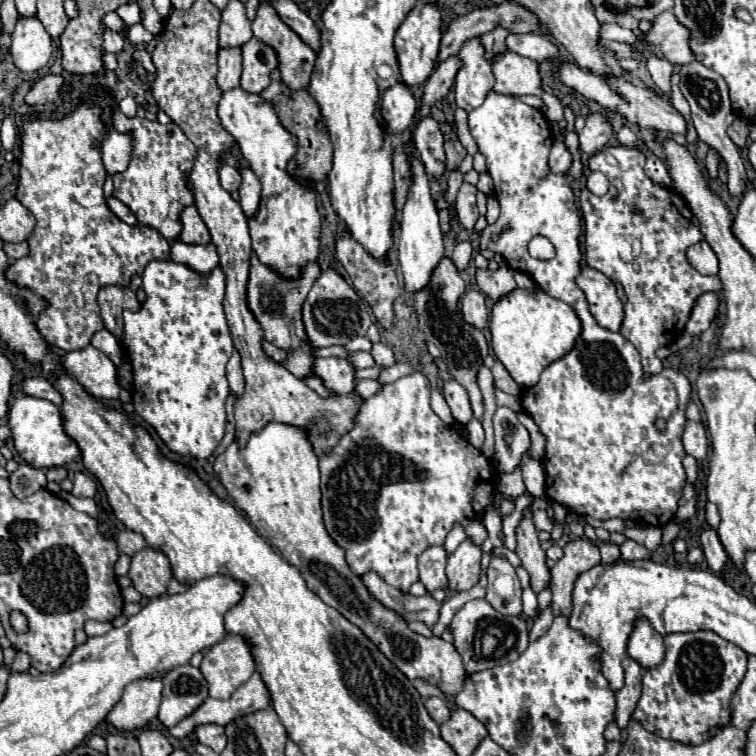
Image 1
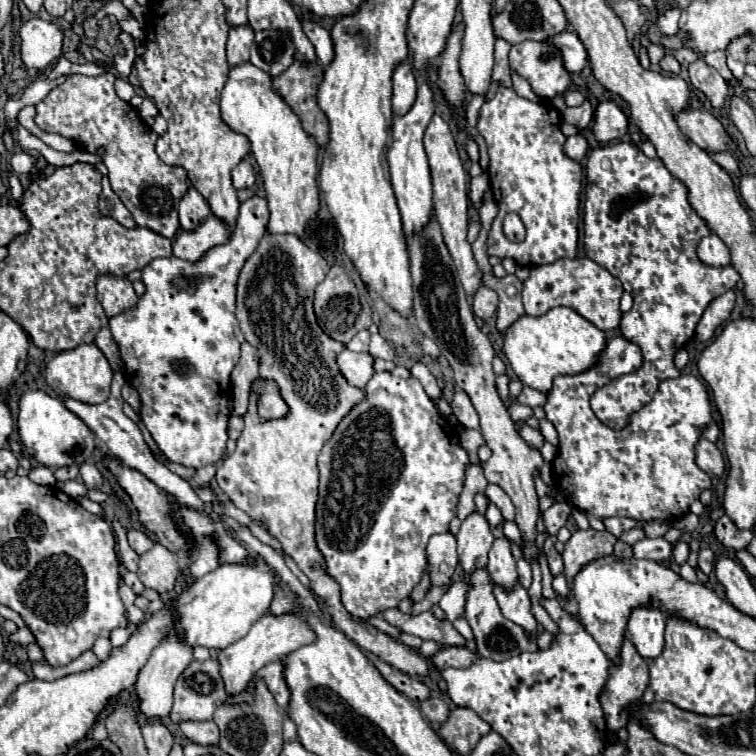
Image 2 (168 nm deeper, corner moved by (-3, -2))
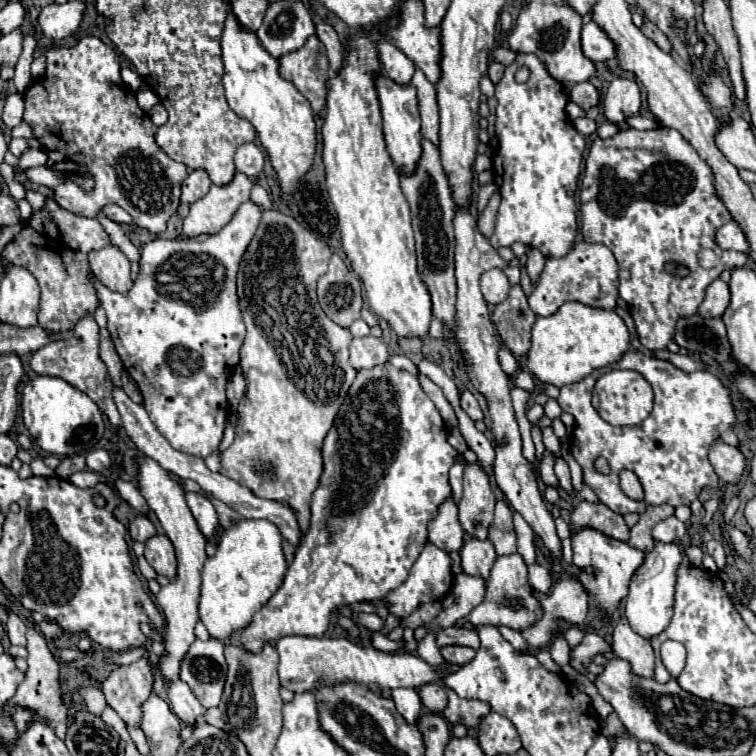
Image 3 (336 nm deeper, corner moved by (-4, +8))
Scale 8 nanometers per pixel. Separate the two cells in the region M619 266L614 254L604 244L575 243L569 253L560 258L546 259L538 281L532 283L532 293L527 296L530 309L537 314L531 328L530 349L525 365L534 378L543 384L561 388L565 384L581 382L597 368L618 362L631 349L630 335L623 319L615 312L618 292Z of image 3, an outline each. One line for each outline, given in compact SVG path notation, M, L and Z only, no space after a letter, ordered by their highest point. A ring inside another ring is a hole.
M575 243L569 253L560 258L546 259L538 281L532 283L532 293L527 296L530 309L537 316L551 316L565 302L580 302L591 308L615 310L617 307L619 266L614 254L604 244Z
M575 301L565 302L551 316L536 317L536 321L531 328L530 349L526 353L524 363L533 377L545 385L550 384L559 389L565 384L581 382L593 370L618 362L628 349L631 349L630 335L624 324L623 319L615 310L591 308L591 306L586 306Z

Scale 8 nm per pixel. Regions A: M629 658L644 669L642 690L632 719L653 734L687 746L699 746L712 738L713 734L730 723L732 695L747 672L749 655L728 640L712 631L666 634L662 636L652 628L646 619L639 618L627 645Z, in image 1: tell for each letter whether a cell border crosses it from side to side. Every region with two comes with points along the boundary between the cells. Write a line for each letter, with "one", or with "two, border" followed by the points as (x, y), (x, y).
A: two, border (663, 636), (664, 657), (662, 661), (658, 665), (644, 670)

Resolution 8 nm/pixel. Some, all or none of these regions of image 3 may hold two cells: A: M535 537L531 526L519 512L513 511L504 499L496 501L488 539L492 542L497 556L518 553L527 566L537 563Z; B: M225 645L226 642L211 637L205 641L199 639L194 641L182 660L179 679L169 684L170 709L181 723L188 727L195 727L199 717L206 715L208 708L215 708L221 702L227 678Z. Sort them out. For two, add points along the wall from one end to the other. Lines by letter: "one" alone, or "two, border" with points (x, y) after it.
A: two, border (513, 511), (512, 527), (516, 537), (517, 552)
B: two, border (179, 679), (187, 685), (195, 698), (206, 709)

